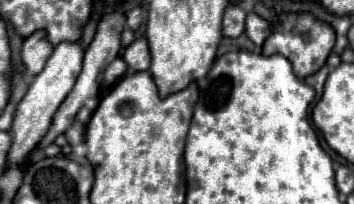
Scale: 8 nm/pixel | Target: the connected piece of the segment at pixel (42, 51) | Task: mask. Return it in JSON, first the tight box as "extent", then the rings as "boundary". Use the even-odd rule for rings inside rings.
{"extent":[21,30,53,74],"boundary":[[[43,30],[33,32],[29,38],[25,38],[21,48],[21,58],[33,74],[39,74],[47,62],[47,58],[53,52],[53,44],[47,40],[47,34]]]}

